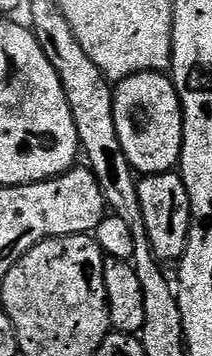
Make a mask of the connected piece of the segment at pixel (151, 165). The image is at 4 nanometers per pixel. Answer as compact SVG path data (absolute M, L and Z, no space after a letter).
M165 72L131 74L126 80L116 81L113 98L115 129L118 131L119 142L122 143L123 154L127 156L127 162L134 172L141 176L150 176L174 171L181 163L185 114L181 110L181 96L172 79Z

